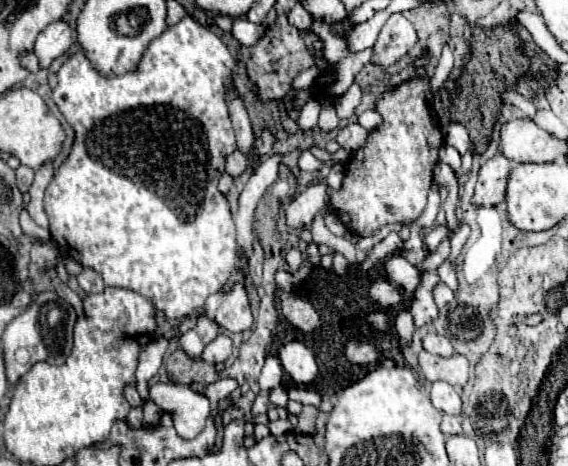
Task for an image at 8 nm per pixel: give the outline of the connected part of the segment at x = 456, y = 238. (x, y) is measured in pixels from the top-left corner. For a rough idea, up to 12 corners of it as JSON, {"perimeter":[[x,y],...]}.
{"perimeter":[[460,225],[460,231],[450,237],[452,243],[450,261],[456,263],[468,235],[470,227]]}

